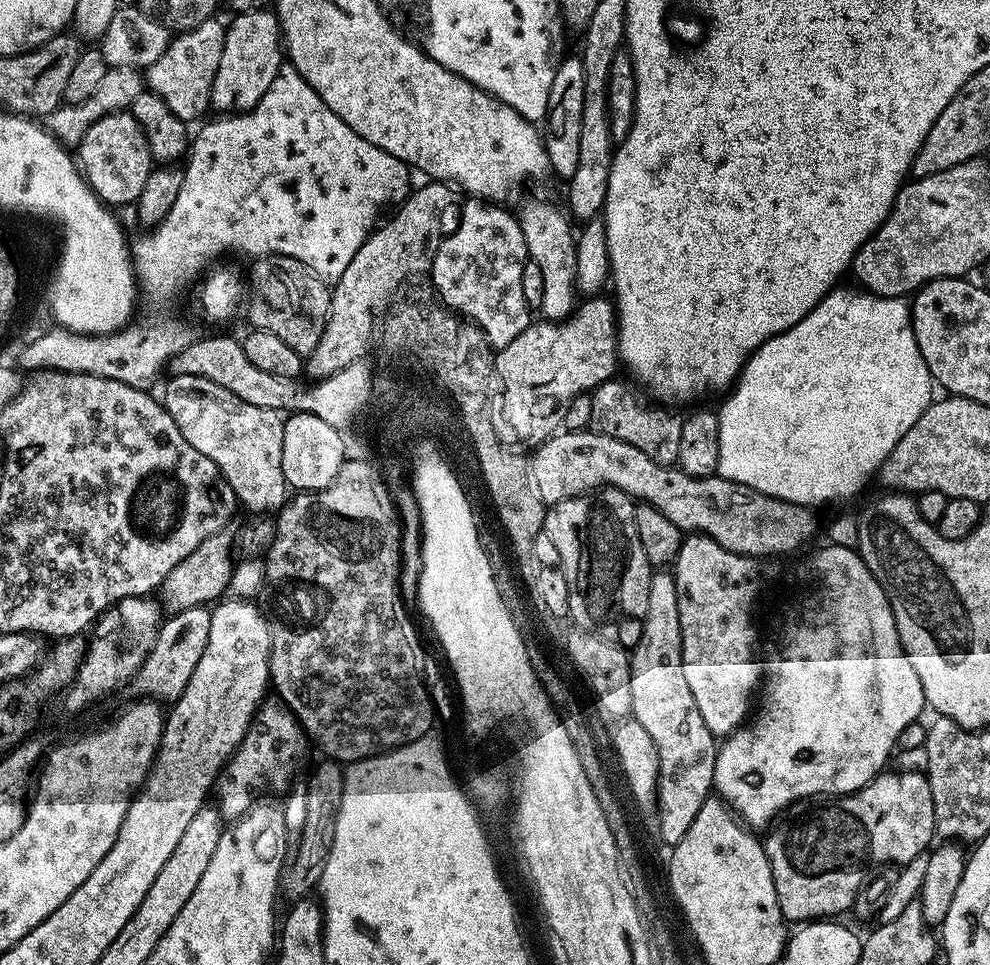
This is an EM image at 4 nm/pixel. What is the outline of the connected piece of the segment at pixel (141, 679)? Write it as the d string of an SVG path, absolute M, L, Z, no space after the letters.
M207 607L187 608L181 612L171 613L161 623L160 632L156 635L148 657L136 671L134 685L144 698L155 698L157 701L174 702L186 690L194 666L206 648L206 638L210 638L210 611Z

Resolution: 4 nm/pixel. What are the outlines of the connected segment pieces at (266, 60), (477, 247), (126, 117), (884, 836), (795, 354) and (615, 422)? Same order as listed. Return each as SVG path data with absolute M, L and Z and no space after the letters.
M255 7L251 12L241 12L231 18L233 19L232 25L229 23L224 30L222 58L218 61L218 74L214 74L212 83L211 107L217 108L217 113L220 114L239 114L254 107L262 98L262 94L266 94L266 90L270 90L270 82L274 82L282 63L280 20L275 11Z
M468 198L465 201L455 228L436 247L430 277L440 304L479 327L492 348L499 350L510 346L510 342L514 342L514 338L518 338L518 334L522 334L522 330L526 330L530 323L526 294L522 294L522 270L529 259L526 238L522 238L519 219L513 213L511 216L507 207L479 198Z
M123 110L110 112L98 118L79 137L80 156L78 152L78 167L88 184L92 187L98 199L103 200L109 206L116 204L135 205L142 194L142 185L146 178L150 178L154 167L154 161L150 154L150 146L142 126L132 116L131 111Z
M881 771L879 776L856 792L816 798L811 802L797 802L787 809L783 819L767 829L768 837L763 837L762 843L770 862L780 913L784 915L785 921L811 922L839 917L839 912L848 912L853 907L856 896L866 884L869 872L864 864L902 866L918 858L918 854L929 851L936 836L936 827L934 798L930 794L927 775L923 771L888 771Z
M844 287L833 288L822 302L818 302L818 306L814 306L814 310L810 310L810 314L806 314L806 318L802 318L802 322L769 338L744 363L734 387L727 393L728 401L718 408L720 445L716 472L723 474L727 480L738 480L745 489L762 490L771 496L785 497L788 502L801 504L813 510L819 509L819 504L832 504L835 500L858 491L871 475L873 477L880 464L890 454L890 450L894 450L898 438L902 438L902 434L906 434L906 430L910 430L910 426L918 422L918 418L932 403L934 381L914 338L909 301L898 296L876 296L872 292L857 290L855 287Z
M613 378L591 390L593 400L591 427L610 438L618 438L622 442L630 442L630 446L638 446L638 450L642 450L646 458L654 458L654 462L675 465L678 445L682 439L681 417L679 415L676 417L674 413L664 409L667 407L653 402L639 387L628 384L623 384L620 378Z

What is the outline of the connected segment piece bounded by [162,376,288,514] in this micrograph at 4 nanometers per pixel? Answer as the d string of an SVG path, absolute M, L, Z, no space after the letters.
M172 376L171 379L169 379L169 381L170 381L169 384L166 385L164 388L164 396L162 395L162 403L163 403L165 410L167 410L168 413L170 414L170 418L174 418L174 422L178 426L178 430L182 434L182 438L186 438L186 442L190 442L190 446L194 446L194 450L198 450L202 454L206 454L206 458L210 458L211 460L213 460L215 462L215 464L218 465L218 467L220 468L221 473L222 473L224 479L227 481L228 485L230 485L232 489L236 490L237 501L243 507L245 505L252 512L260 512L260 513L256 513L256 514L262 514L262 513L264 513L262 511L268 510L270 508L273 508L273 510L274 510L274 509L277 509L278 507L281 507L283 505L286 497L287 497L287 494L288 494L288 493L286 493L286 491L288 491L288 485L285 482L284 471L281 468L281 464L282 464L282 452L281 452L281 450L282 450L282 434L284 433L284 421L286 419L285 415L283 413L278 412L278 411L262 410L261 407L250 406L246 402L242 402L234 394L230 394L230 390L226 390L222 386L218 386L217 384L215 384L214 382L210 382L206 378L198 378L197 376Z

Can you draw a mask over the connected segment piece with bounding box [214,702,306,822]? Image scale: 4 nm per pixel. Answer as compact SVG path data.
M261 703L256 709L252 725L215 782L214 804L220 809L221 817L225 821L232 822L243 816L260 794L256 792L262 791L263 788L283 793L293 783L291 780L296 772L296 763L304 756L306 733L300 727L299 720L288 711L287 707L279 703L276 703L277 705L268 703Z

